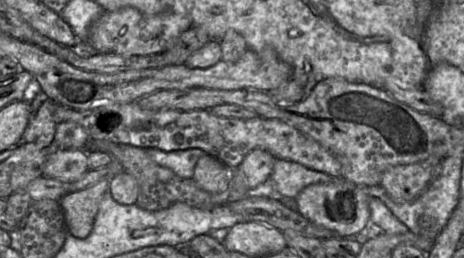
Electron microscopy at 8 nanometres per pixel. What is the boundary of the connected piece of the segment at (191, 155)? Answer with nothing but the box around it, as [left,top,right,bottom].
[143,148,205,179]

